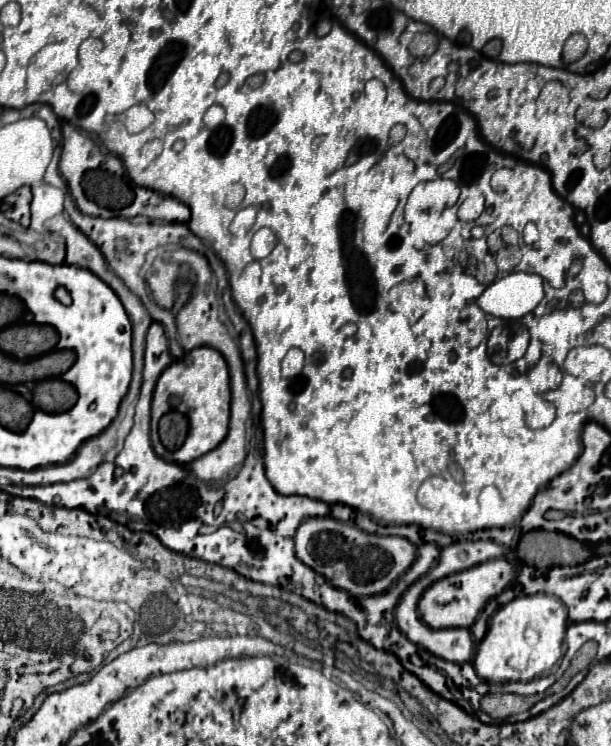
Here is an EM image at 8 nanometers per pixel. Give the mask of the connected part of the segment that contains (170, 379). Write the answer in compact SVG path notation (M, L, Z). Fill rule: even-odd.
M200 346L190 352L190 358L192 358L190 366L186 366L180 360L170 364L162 372L158 380L158 390L154 390L152 400L154 450L164 460L176 464L188 464L204 456L206 452L214 450L226 438L230 420L230 378L224 356L210 346ZM158 420L160 420L160 438L158 438Z

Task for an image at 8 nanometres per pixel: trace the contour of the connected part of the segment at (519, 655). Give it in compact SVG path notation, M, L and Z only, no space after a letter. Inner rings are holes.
M548 594L520 596L504 604L504 608L500 608L492 616L488 632L476 648L472 666L476 674L486 682L496 684L530 682L540 674L548 672L562 658L562 642L566 636L566 626L568 626L568 608L558 598ZM530 624L534 624L538 630L536 642L528 642L524 636L524 630Z

